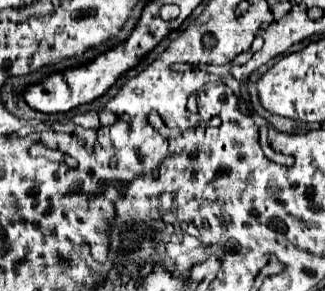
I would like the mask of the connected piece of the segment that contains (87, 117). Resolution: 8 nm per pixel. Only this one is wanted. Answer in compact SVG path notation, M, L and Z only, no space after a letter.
M90 111L88 113L77 114L72 119L72 122L83 128L97 127L97 120L99 116L95 111Z

